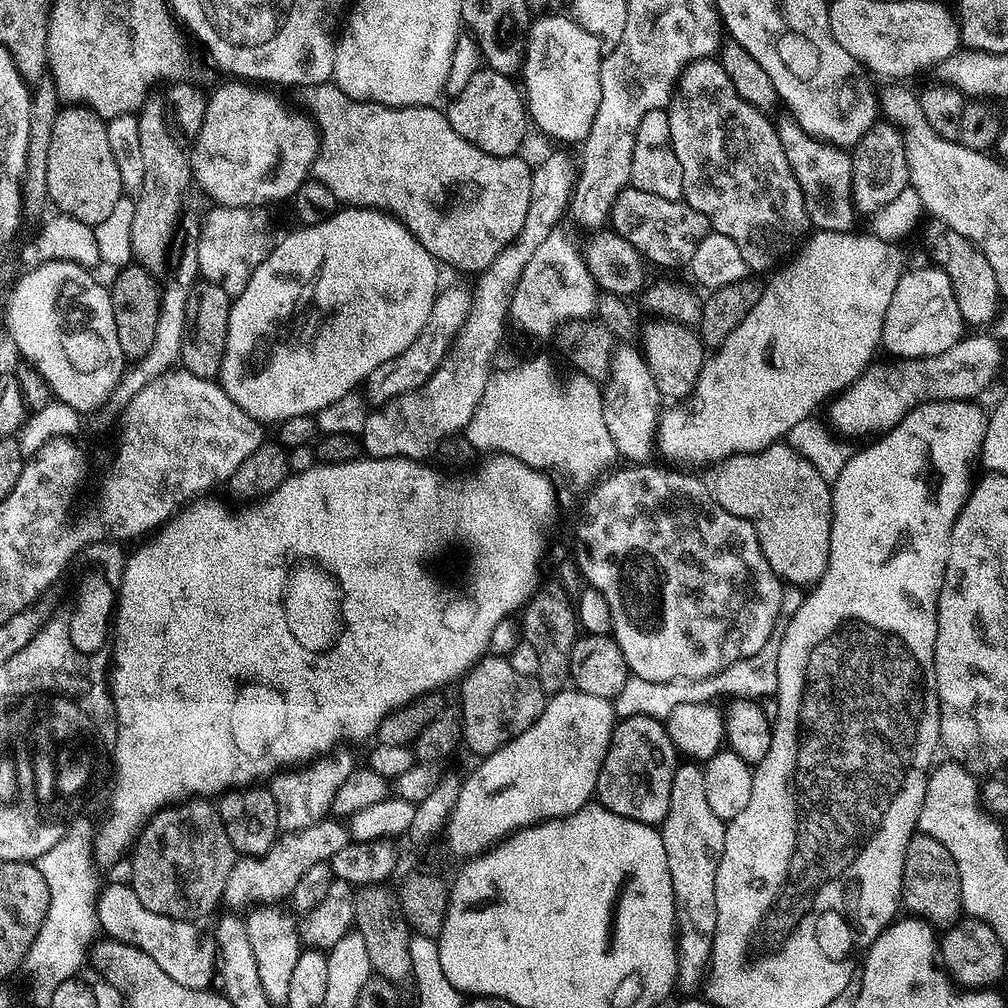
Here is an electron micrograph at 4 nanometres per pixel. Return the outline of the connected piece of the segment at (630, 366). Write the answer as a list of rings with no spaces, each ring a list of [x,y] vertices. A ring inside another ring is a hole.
[[[624,342],[613,351],[608,378],[602,384],[602,418],[606,418],[606,430],[610,430],[610,438],[614,438],[617,453],[628,459],[625,461],[644,462],[654,452],[662,397],[654,382],[654,374],[650,374],[650,366],[644,360],[643,351],[639,347],[631,348],[632,346],[631,343]]]

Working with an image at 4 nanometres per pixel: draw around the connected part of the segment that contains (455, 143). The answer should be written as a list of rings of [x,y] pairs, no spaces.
[[[332,82],[313,84],[305,87],[303,92],[304,104],[309,108],[307,111],[316,125],[320,137],[320,150],[316,153],[316,160],[312,164],[311,175],[318,182],[322,182],[322,186],[330,186],[334,198],[341,205],[353,208],[374,208],[387,212],[389,216],[396,217],[401,224],[404,224],[406,230],[410,230],[410,234],[414,238],[418,238],[418,242],[422,242],[422,246],[426,246],[429,254],[441,265],[449,264],[450,267],[457,268],[460,272],[472,272],[471,274],[485,272],[490,266],[490,262],[494,262],[494,258],[498,258],[498,254],[502,254],[505,246],[520,233],[522,222],[526,220],[526,210],[530,210],[530,182],[532,181],[532,168],[523,160],[523,155],[495,156],[478,150],[478,146],[466,142],[466,138],[462,138],[462,134],[458,134],[458,130],[454,130],[454,126],[450,126],[447,115],[441,109],[439,112],[439,107],[436,106],[388,108],[384,104],[371,104],[368,100],[351,100],[343,90]]]

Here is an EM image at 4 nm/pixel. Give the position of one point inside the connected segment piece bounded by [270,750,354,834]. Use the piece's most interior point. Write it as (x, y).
(304, 797)

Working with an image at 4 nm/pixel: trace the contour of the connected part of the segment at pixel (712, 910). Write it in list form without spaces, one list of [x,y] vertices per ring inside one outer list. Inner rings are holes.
[[[694,762],[681,763],[671,782],[670,810],[662,825],[662,835],[666,846],[666,858],[670,866],[670,878],[674,886],[676,903],[676,988],[684,994],[692,994],[696,987],[701,987],[712,958],[712,943],[716,933],[716,899],[714,882],[718,878],[718,864],[724,853],[724,830],[726,824],[710,810],[704,791],[703,769]]]

